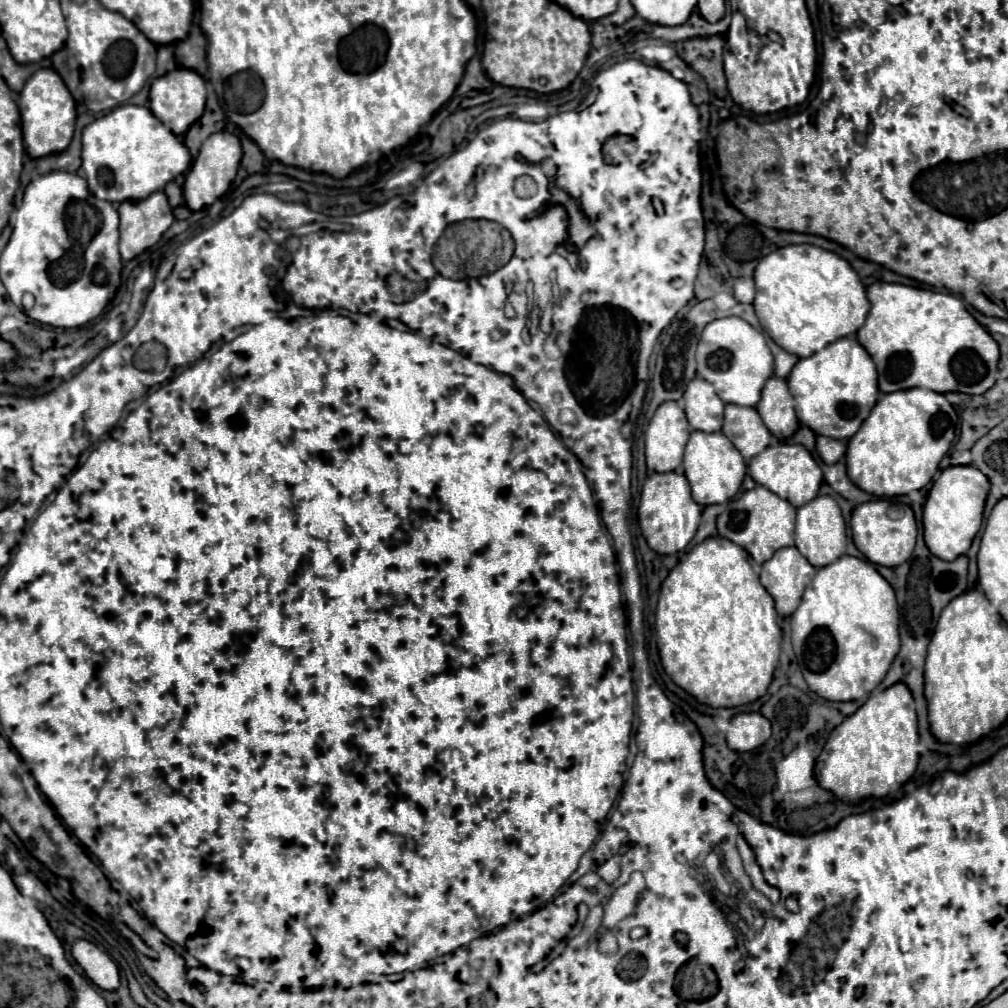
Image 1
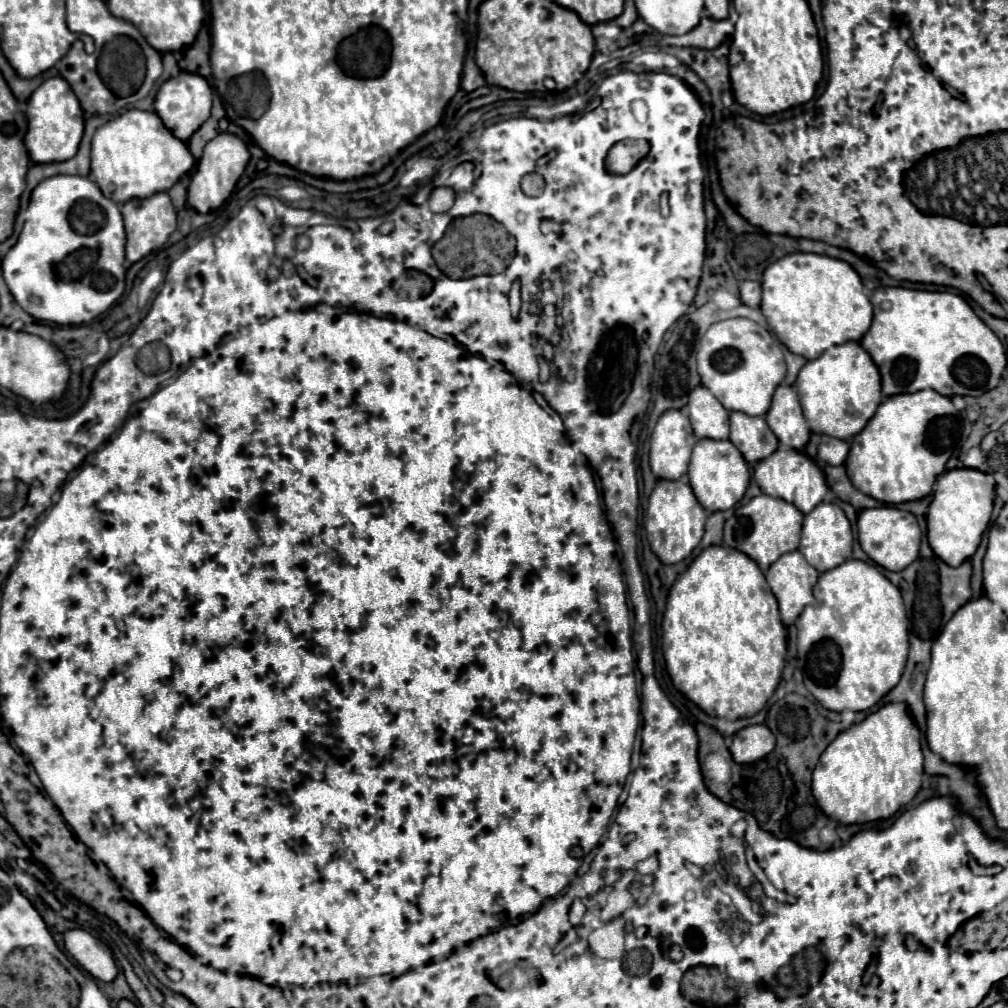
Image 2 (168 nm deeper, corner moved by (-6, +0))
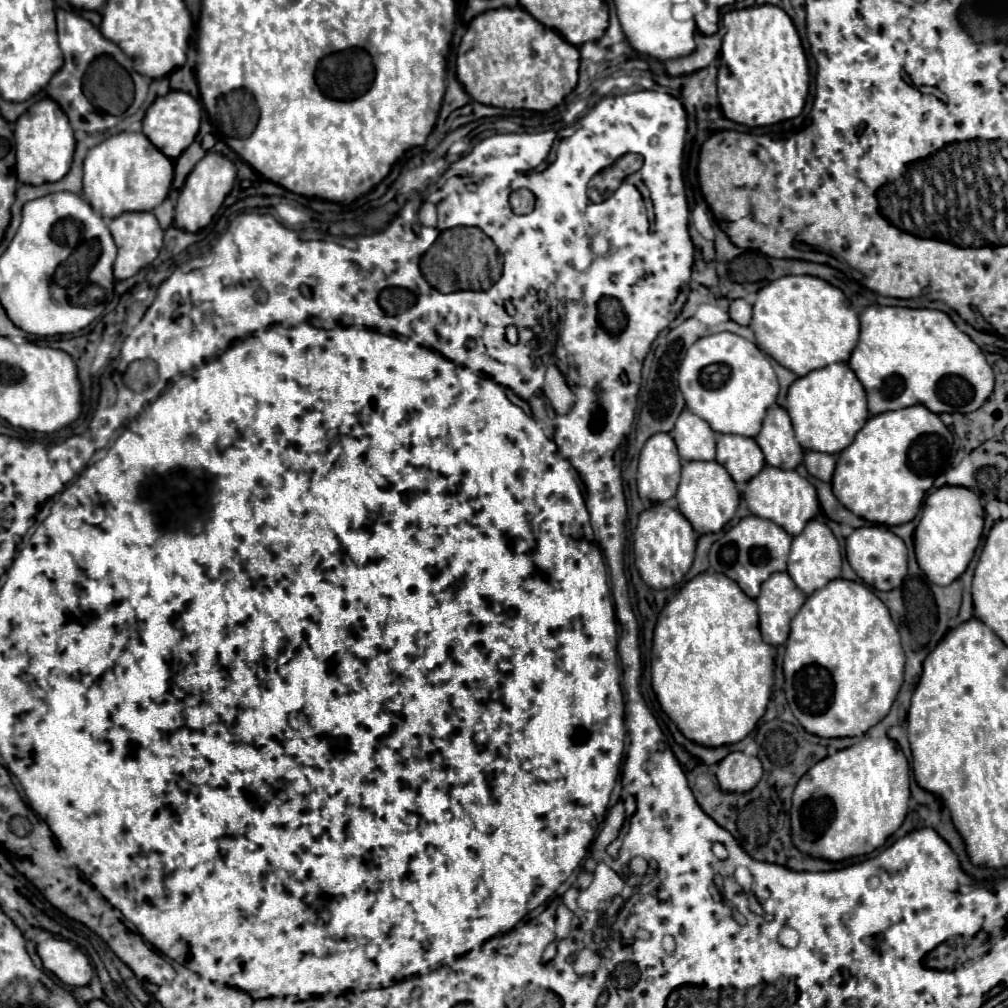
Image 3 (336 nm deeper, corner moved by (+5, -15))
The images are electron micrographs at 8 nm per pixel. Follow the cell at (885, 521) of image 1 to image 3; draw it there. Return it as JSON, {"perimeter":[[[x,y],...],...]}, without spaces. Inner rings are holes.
{"perimeter":[[[874,525],[854,529],[854,533],[846,539],[846,557],[850,567],[856,571],[856,575],[870,587],[878,591],[890,591],[894,587],[902,585],[902,579],[906,577],[906,545],[900,537],[896,537],[890,531],[882,531]]]}

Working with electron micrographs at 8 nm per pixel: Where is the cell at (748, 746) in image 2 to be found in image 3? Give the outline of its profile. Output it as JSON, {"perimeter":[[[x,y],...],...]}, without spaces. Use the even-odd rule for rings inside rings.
{"perimeter":[[[740,751],[730,753],[718,763],[716,779],[722,791],[750,791],[762,777],[762,765],[756,757],[748,757]]]}

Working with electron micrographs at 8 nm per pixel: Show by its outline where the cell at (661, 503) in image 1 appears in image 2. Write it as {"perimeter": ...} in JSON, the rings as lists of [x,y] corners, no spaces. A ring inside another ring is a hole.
{"perimeter":[[[659,480],[649,496],[649,508],[645,514],[645,530],[651,550],[663,564],[681,562],[701,542],[705,520],[707,512],[697,504],[697,498],[685,480]]]}

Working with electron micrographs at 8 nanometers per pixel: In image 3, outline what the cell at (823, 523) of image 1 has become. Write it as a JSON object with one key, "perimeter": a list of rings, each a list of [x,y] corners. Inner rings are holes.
{"perimeter":[[[814,519],[806,525],[806,529],[798,537],[792,539],[792,551],[788,557],[788,575],[794,579],[794,583],[798,583],[798,589],[802,593],[810,595],[810,593],[822,589],[832,579],[838,579],[840,565],[842,565],[840,545],[826,523],[820,523]]]}

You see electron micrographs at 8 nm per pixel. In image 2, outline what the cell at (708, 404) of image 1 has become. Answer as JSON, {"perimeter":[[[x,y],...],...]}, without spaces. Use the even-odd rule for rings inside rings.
{"perimeter":[[[705,386],[689,394],[687,412],[697,438],[725,440],[729,436],[729,412]]]}

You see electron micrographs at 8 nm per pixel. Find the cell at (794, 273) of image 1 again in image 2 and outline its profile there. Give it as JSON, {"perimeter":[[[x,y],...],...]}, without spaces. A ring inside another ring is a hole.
{"perimeter":[[[811,252],[787,254],[781,260],[769,264],[769,268],[765,268],[761,284],[763,284],[761,312],[767,318],[767,324],[793,354],[805,356],[807,360],[815,360],[831,346],[845,344],[849,340],[859,342],[871,326],[873,306],[865,294],[865,286],[859,274],[853,270],[853,266],[843,260]]]}

